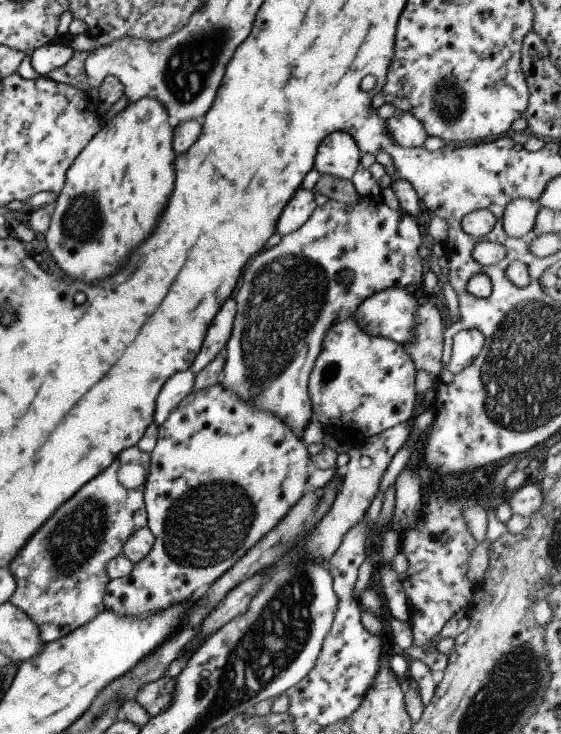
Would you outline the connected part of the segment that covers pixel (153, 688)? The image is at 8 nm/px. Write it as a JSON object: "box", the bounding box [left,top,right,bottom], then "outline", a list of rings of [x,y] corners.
{"box":[135,677,176,717],"outline":[[[164,677],[142,686],[135,699],[143,706],[143,710],[153,717],[170,708],[174,694],[176,694],[176,678]]]}

